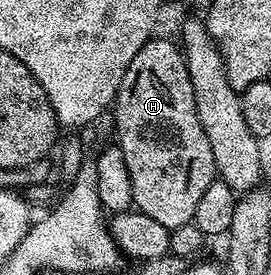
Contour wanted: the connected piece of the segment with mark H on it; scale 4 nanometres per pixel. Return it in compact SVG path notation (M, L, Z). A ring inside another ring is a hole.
M153 36L142 51L134 55L130 67L126 67L126 75L122 75L114 102L114 137L126 158L126 171L130 171L133 206L150 215L150 219L162 223L162 227L174 230L192 224L192 216L202 194L212 181L217 180L218 174L214 151L210 151L210 139L206 139L206 131L202 131L202 123L198 119L194 87L190 83L190 71L181 46L175 40L167 41L160 36Z

